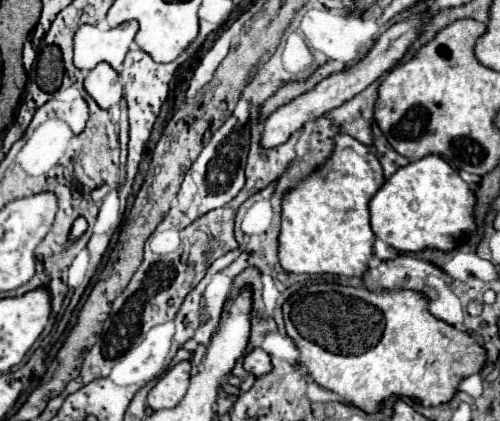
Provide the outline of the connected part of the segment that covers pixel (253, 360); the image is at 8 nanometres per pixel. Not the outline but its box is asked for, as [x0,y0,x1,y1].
[243,348,271,376]

